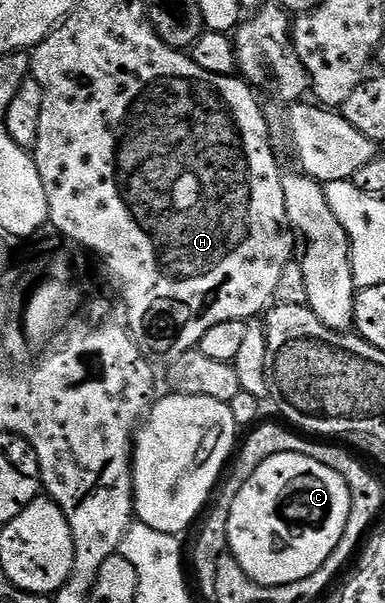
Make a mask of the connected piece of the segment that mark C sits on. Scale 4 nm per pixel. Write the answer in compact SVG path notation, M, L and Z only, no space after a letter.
M281 452L256 466L256 474L240 486L240 494L230 507L228 518L228 552L240 562L244 574L264 586L284 586L292 582L300 582L300 578L308 578L308 574L316 574L320 566L332 550L336 550L336 542L344 534L344 526L348 526L348 510L350 509L350 491L336 474L324 462L316 462L316 458L304 458L304 454Z

